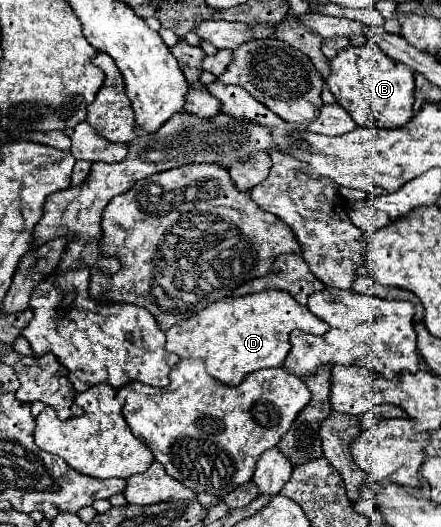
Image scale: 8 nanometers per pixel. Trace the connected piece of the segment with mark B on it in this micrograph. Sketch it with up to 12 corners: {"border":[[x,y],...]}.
{"border":[[373,41],[349,45],[325,79],[363,127],[413,117],[415,71]]}

